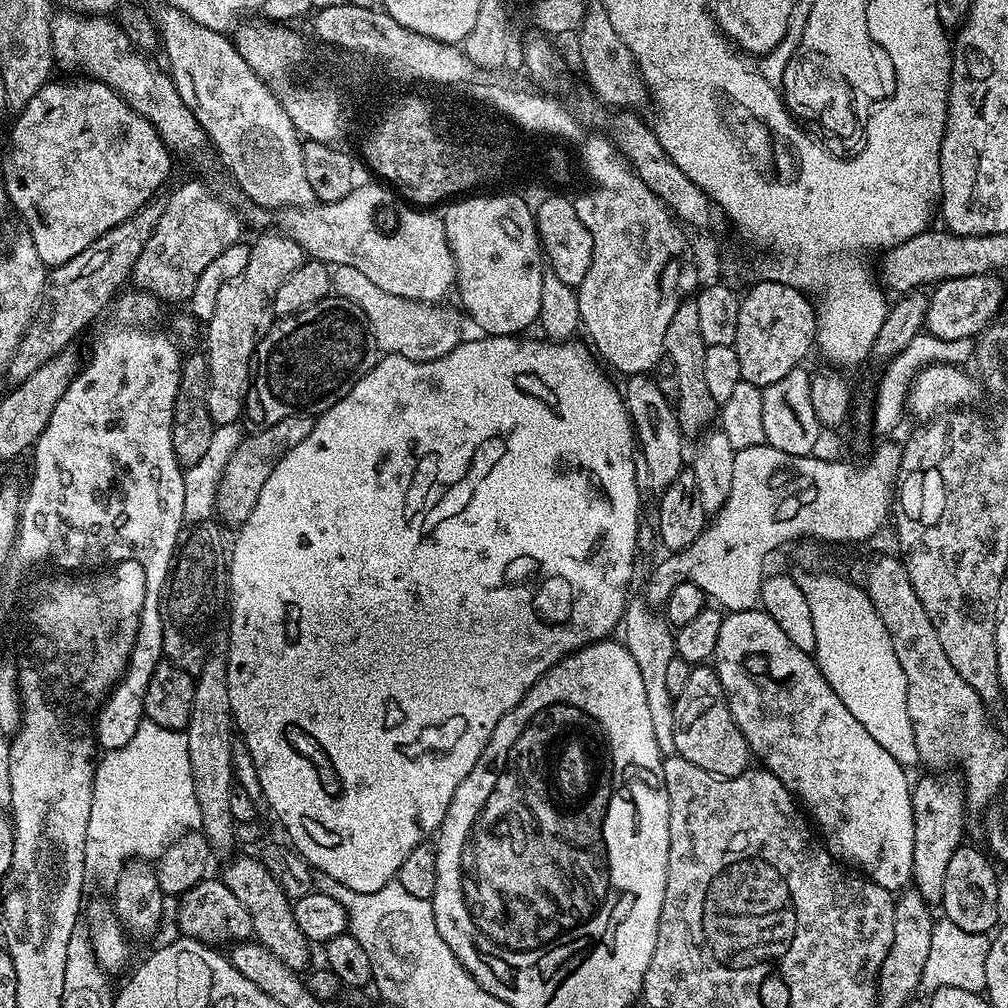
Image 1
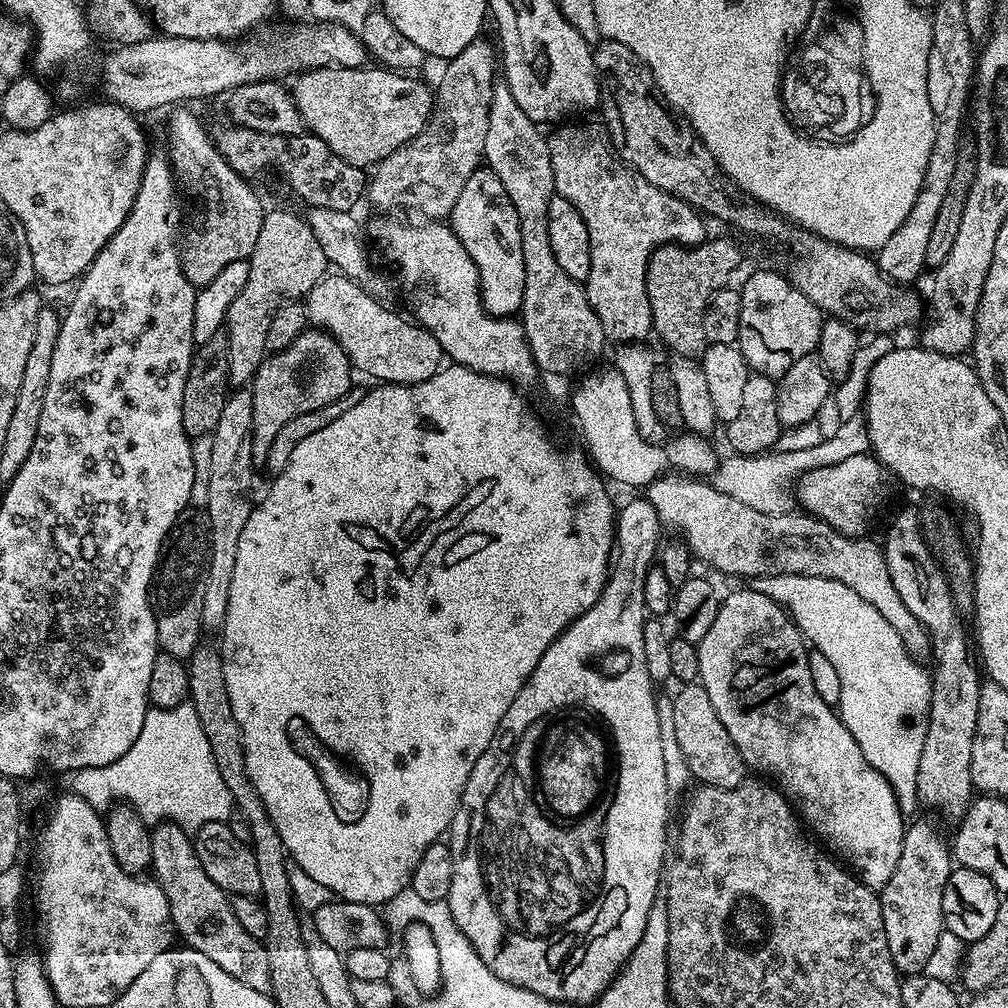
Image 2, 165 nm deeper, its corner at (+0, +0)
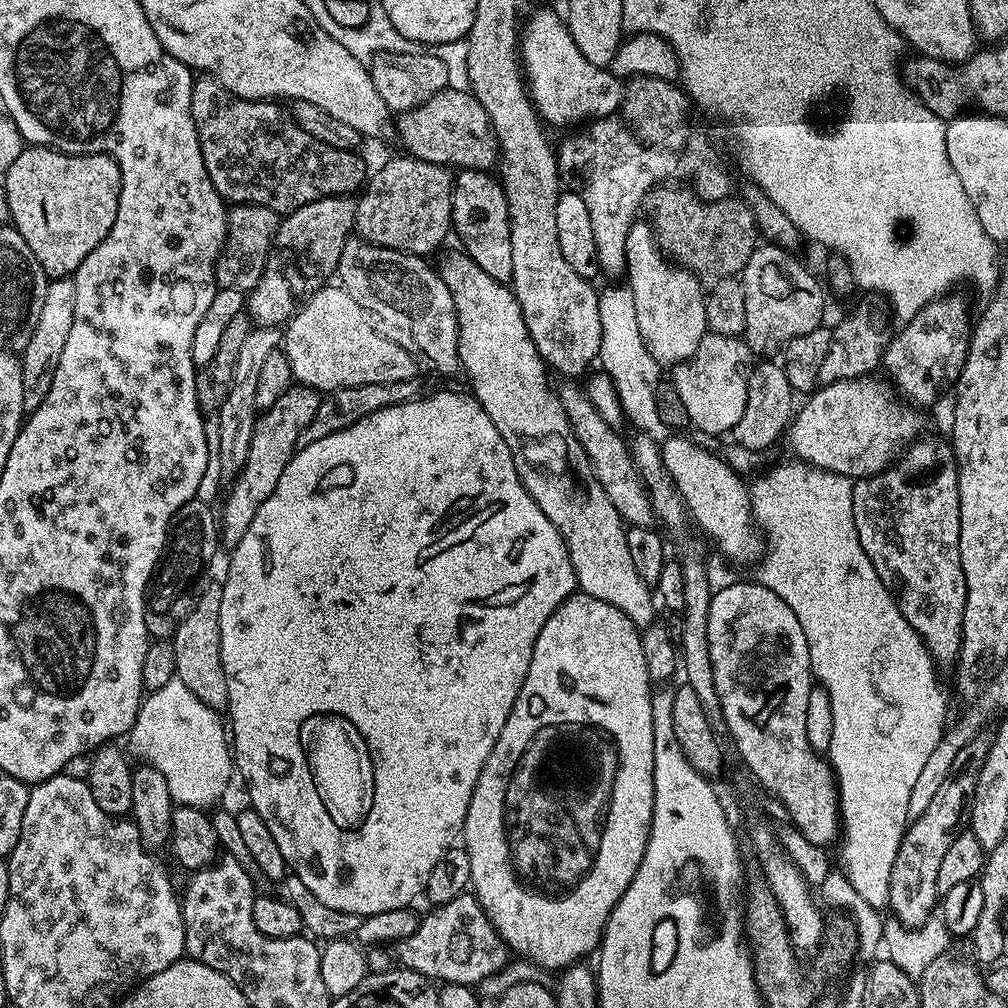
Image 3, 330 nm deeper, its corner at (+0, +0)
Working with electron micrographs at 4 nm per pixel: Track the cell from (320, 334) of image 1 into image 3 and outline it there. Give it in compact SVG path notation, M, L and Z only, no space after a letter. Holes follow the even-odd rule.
M293 383L291 388L274 402L274 406L263 409L257 415L254 426L254 438L250 438L250 454L242 466L242 470L231 481L228 497L224 505L218 508L218 536L225 549L236 548L238 542L250 530L250 522L254 522L254 514L258 514L258 506L274 494L274 486L278 486L278 478L282 478L282 470L290 462L293 452L297 451L301 443L302 430L310 426L314 414L318 410L321 393L315 388L306 388L303 384Z

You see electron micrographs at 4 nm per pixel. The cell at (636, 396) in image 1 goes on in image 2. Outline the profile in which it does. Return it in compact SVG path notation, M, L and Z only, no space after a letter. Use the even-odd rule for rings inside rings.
M647 498L628 500L621 508L619 505L618 515L616 516L614 563L611 565L608 573L608 581L604 583L604 588L600 591L598 602L594 602L594 606L590 606L590 610L586 610L586 614L579 616L579 618L548 647L546 654L542 654L542 658L538 662L534 674L530 674L530 678L524 683L522 690L518 690L514 702L510 702L510 710L506 710L502 722L498 722L498 730L494 734L490 746L486 746L486 750L482 754L482 758L478 758L474 770L470 770L470 778L466 782L464 793L460 799L460 805L452 819L450 829L450 837L452 836L452 840L450 839L450 847L452 849L452 857L454 858L454 882L450 882L450 894L448 895L446 903L450 914L454 918L454 922L458 926L458 930L466 936L470 942L470 946L474 946L478 958L482 958L482 962L486 962L486 966L488 966L498 978L502 978L514 986L520 986L526 990L530 990L534 994L540 994L542 998L557 1000L562 1006L568 1006L568 1004L591 1005L592 1001L598 1000L600 995L606 991L613 978L616 977L621 968L623 968L624 963L634 954L638 942L642 942L642 934L646 930L646 918L650 914L650 906L654 902L656 895L658 895L659 888L656 887L658 887L659 884L661 887L662 884L662 869L666 864L666 856L664 860L664 843L668 840L668 799L670 799L670 793L666 784L663 760L660 757L658 714L656 713L657 697L654 693L652 694L654 685L650 674L646 670L646 650L642 642L642 630L644 629L644 621L646 619L644 583L646 582L646 574L648 573L649 567L653 563L654 557L657 555L658 545L661 543L660 532L662 533L662 525L657 516L657 511L654 510L651 502L649 502Z

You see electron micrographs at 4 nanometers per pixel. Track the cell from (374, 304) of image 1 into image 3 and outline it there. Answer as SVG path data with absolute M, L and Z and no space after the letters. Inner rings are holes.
M339 286L322 287L297 307L296 315L283 329L282 351L290 362L293 381L303 384L306 388L315 388L321 394L337 392L346 386L366 386L366 382L406 382L415 380L418 376L416 357L411 352L402 350L398 342L385 336L364 308L358 306L354 298L350 298L345 288Z

